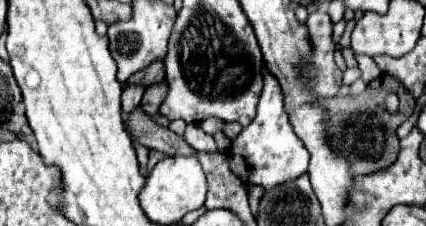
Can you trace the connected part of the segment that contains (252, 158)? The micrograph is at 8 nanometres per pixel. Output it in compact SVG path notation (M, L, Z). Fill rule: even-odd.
M263 65L263 93L259 97L257 115L255 119L239 133L237 139L231 143L231 169L237 177L245 181L247 187L261 185L265 189L271 189L279 183L285 183L289 179L297 179L307 171L309 165L309 151L305 145L301 145L301 139L295 137L293 127L289 123L289 117L283 109L283 93L277 77L273 77ZM243 159L243 161L239 161Z

